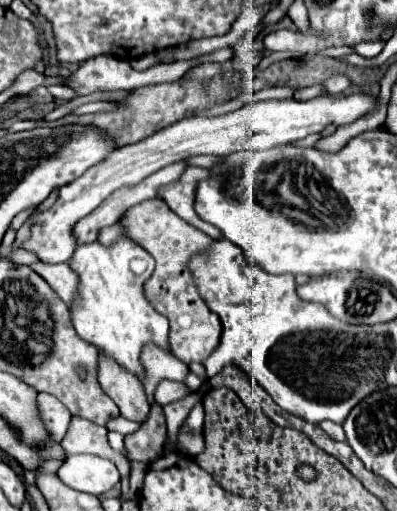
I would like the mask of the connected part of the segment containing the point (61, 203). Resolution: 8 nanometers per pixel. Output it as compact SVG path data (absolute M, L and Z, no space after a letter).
M352 94L348 98L318 96L306 102L264 100L264 102L252 102L236 112L222 114L222 116L212 116L212 118L196 116L196 118L180 120L160 130L158 134L148 136L146 140L114 150L112 154L108 154L108 158L92 166L92 170L88 170L82 178L78 178L76 182L70 182L68 186L62 186L58 190L56 202L50 208L30 218L30 238L22 242L22 248L36 254L42 262L48 262L48 264L68 262L76 250L76 236L74 236L76 222L82 220L86 214L90 214L114 190L128 184L136 184L148 174L196 154L226 156L240 150L266 150L266 148L276 148L276 146L296 142L314 132L322 132L330 124L344 126L348 122L354 122L368 110L372 110L374 102L376 100L370 98L368 94Z

